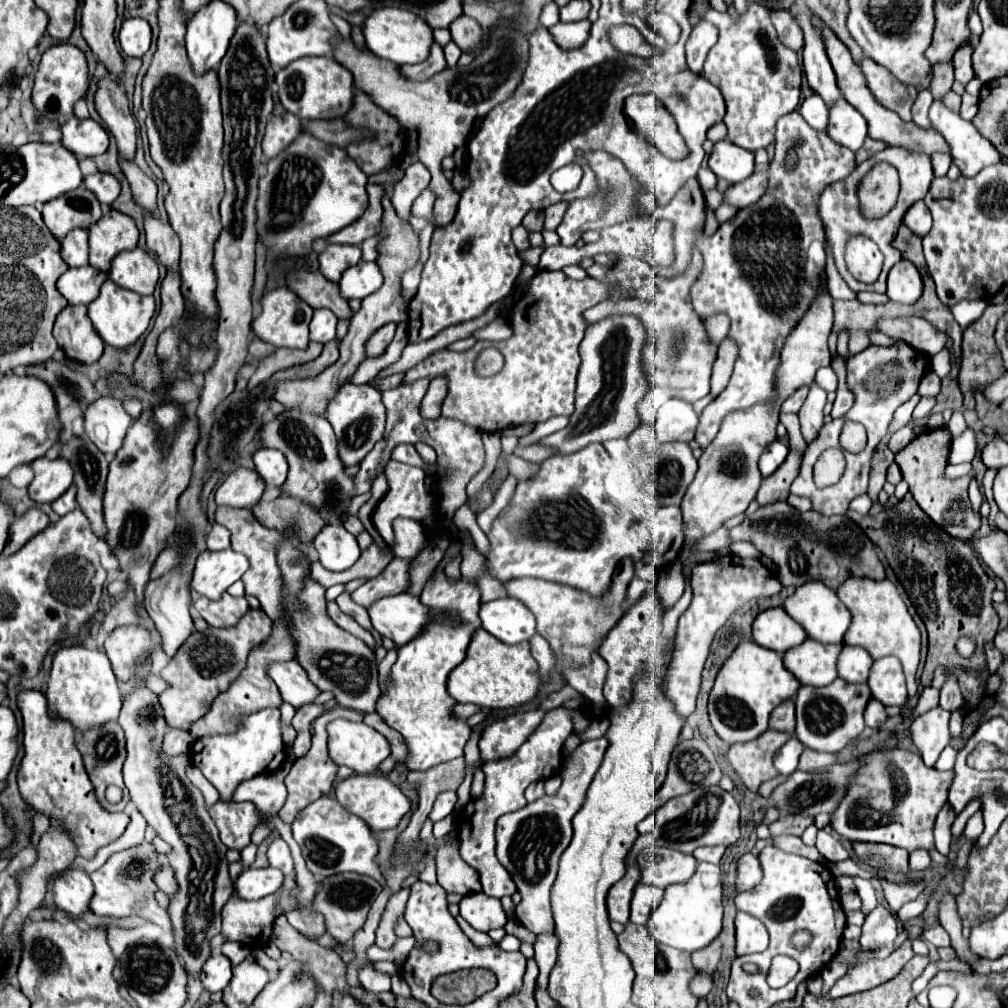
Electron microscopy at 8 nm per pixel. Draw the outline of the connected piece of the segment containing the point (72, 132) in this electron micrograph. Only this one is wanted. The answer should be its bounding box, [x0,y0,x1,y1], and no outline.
[61,118,109,158]

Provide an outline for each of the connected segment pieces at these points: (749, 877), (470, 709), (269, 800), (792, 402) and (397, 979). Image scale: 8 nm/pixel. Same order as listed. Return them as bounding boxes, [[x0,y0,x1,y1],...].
[[737,852,763,892],[453,704,481,718],[233,762,292,814],[781,386,807,412],[391,973,411,998]]

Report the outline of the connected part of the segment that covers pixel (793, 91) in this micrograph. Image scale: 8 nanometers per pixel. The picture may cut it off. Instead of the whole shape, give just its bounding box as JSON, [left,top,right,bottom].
[703,2,801,152]

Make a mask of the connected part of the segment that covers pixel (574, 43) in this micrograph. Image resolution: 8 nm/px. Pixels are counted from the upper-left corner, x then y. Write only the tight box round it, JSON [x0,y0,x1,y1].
[549,20,591,50]

